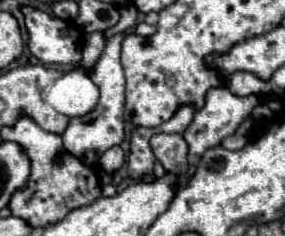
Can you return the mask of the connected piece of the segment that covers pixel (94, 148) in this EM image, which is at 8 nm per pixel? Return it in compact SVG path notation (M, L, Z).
M117 34L113 38L107 40L107 46L103 50L103 54L99 56L97 64L91 68L89 76L91 80L99 86L101 90L101 98L99 104L95 106L95 110L91 110L85 116L73 118L67 126L67 130L63 132L63 146L69 154L77 156L79 160L83 160L89 166L95 166L99 162L99 156L109 150L111 146L121 144L123 140L123 128L125 128L125 120L123 120L123 102L125 102L125 78L123 78L123 68L119 64L119 54L121 54L121 42L123 42L123 34Z

